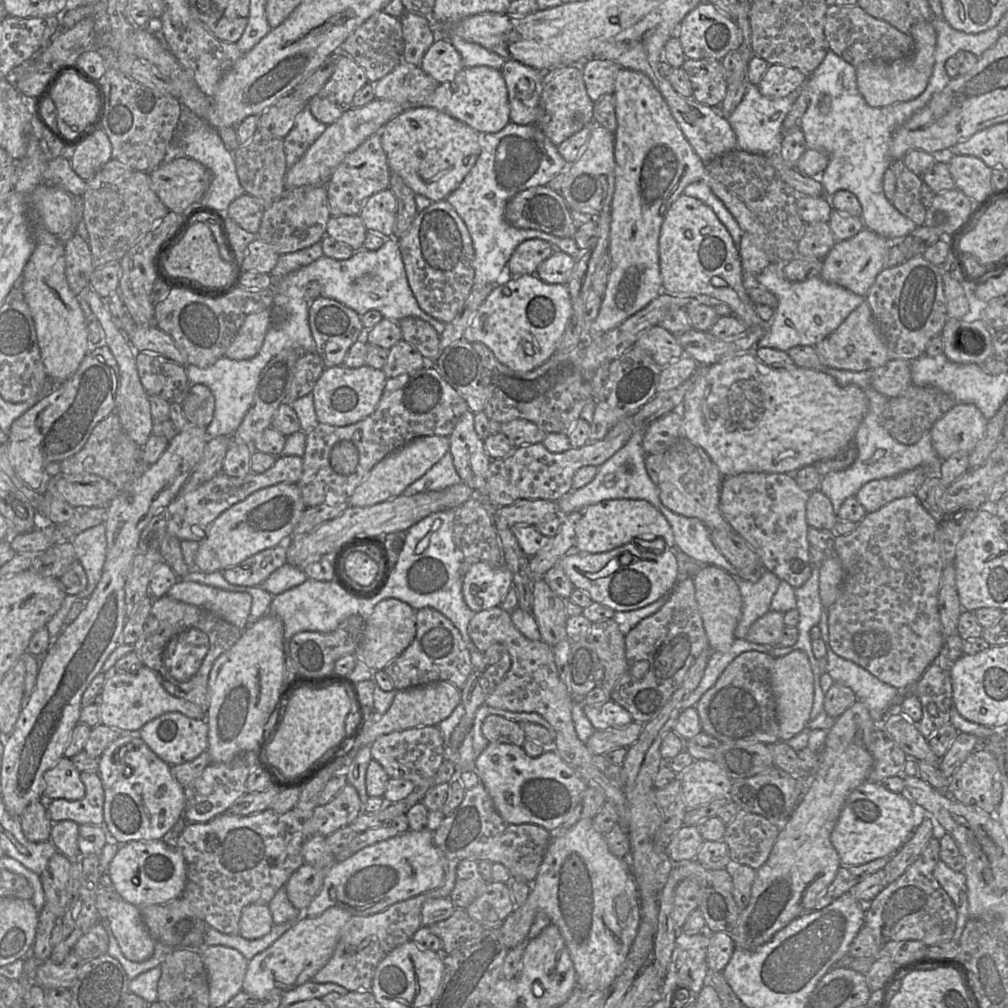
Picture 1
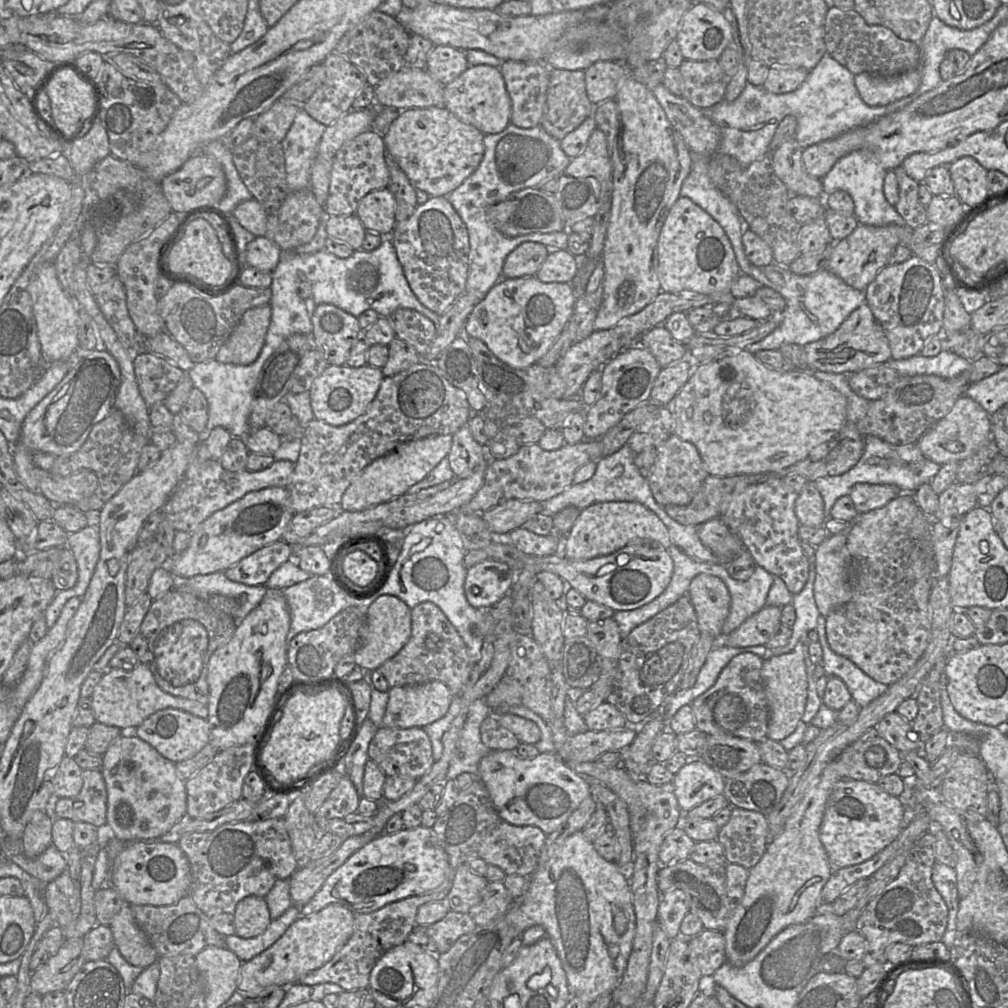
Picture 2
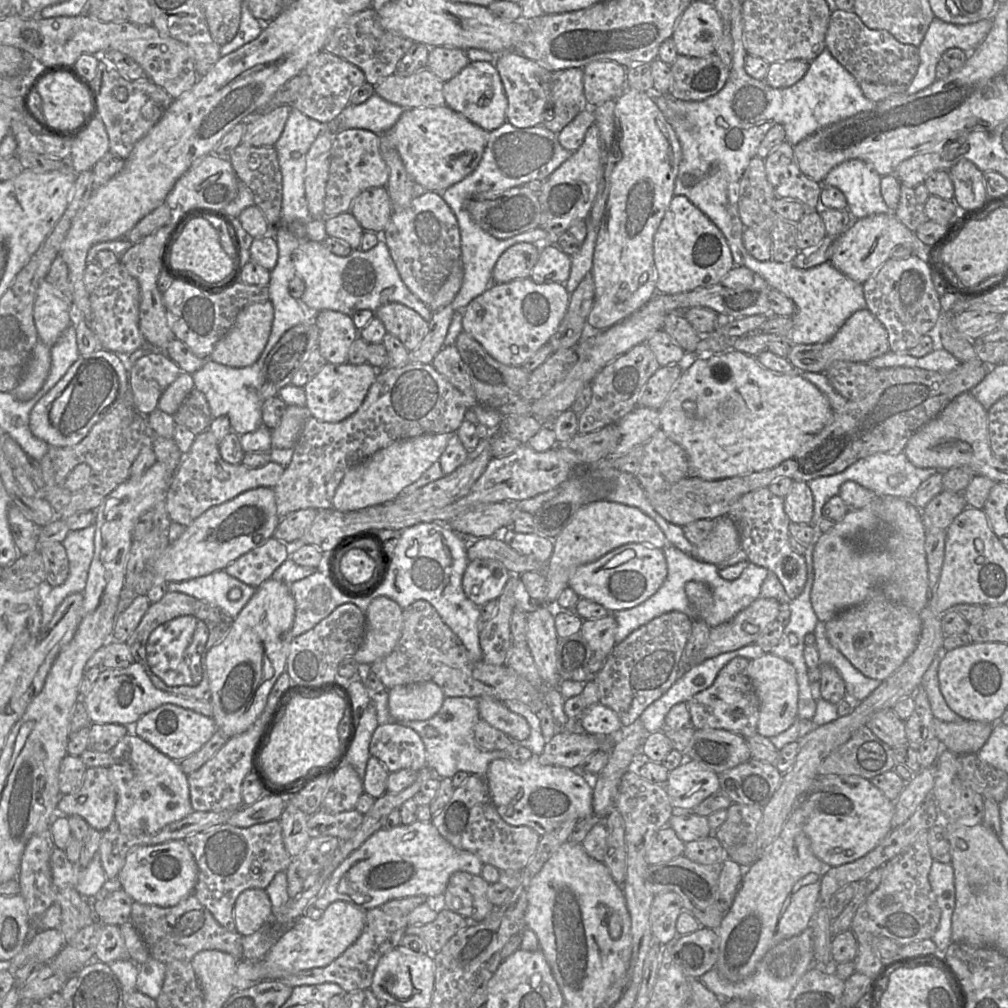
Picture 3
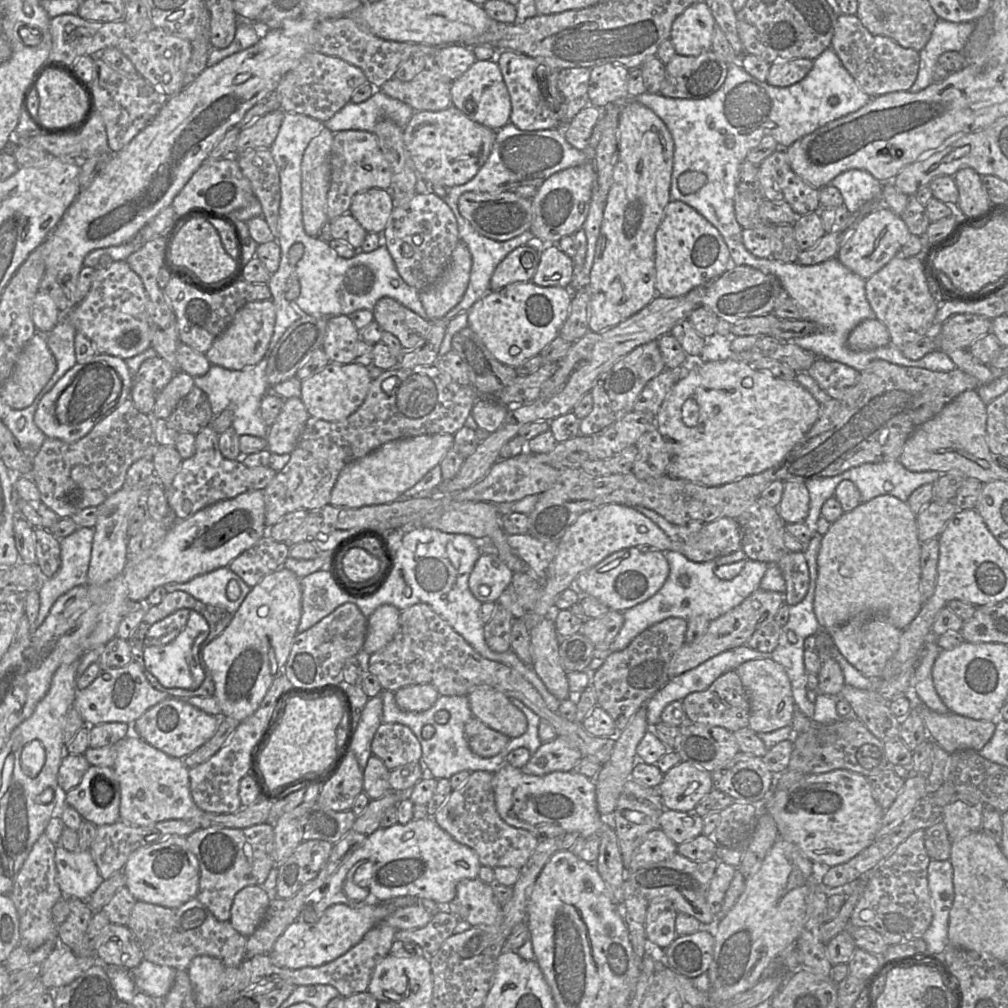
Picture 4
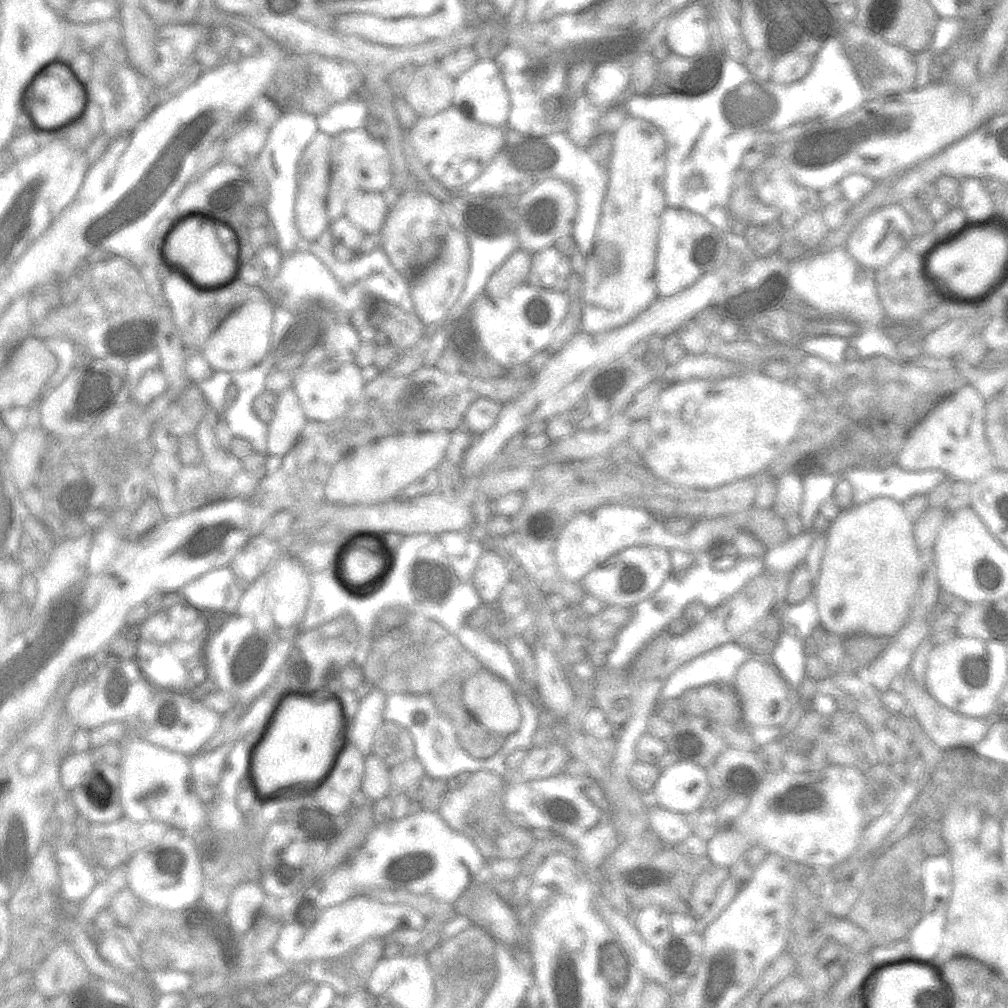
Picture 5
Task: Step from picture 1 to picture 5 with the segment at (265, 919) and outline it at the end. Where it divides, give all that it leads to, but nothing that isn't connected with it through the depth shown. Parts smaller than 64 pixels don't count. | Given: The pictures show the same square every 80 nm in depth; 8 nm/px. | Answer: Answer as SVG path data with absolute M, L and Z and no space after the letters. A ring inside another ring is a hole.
M245 882L234 890L226 915L237 933L244 935L252 927L265 898L259 882Z

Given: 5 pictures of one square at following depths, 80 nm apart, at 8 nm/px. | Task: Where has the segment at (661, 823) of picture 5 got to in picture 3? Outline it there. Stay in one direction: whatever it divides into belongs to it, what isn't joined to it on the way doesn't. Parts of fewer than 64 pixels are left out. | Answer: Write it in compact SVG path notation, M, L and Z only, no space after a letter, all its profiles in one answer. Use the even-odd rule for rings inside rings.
M673 808L673 815L668 821L668 825L684 843L704 839L713 833L707 817L690 811L689 809Z

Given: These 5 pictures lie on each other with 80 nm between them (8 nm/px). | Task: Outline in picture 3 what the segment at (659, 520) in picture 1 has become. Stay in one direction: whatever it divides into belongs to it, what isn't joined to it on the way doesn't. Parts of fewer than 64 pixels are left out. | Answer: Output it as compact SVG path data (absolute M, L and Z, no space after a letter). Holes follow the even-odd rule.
M607 500L580 508L571 523L554 539L554 551L545 566L546 604L555 606L559 594L569 587L569 581L579 566L594 562L612 550L630 543L645 544L657 549L664 549L669 545L658 524L638 508Z

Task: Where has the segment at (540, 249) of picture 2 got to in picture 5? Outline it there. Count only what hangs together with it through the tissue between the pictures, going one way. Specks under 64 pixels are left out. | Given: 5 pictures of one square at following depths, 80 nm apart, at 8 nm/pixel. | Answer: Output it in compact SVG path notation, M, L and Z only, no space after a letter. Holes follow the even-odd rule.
M518 248L490 276L485 295L499 298L515 287L527 283L531 269L533 254Z

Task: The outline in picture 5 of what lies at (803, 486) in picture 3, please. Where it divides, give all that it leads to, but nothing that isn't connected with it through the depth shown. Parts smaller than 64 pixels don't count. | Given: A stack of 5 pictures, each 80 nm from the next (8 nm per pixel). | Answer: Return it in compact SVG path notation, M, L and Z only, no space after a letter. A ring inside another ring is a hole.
M786 474L776 479L777 495L773 510L783 520L799 515L804 496L802 480L795 474Z

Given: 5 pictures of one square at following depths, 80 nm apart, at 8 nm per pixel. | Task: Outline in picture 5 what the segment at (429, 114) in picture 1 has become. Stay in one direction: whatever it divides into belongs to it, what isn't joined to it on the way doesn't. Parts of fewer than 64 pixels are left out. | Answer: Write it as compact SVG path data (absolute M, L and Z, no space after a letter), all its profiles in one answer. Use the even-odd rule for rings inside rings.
M455 106L432 117L419 117L407 132L408 141L430 174L448 189L473 181L504 145L505 128L481 124L466 118Z

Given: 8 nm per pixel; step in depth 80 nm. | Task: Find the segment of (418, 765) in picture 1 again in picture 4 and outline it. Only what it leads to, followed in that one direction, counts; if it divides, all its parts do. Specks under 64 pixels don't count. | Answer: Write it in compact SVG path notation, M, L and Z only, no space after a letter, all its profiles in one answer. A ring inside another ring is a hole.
M382 723L374 734L371 751L383 761L391 771L395 768L408 764L421 762L422 747L415 734L405 725L399 723Z

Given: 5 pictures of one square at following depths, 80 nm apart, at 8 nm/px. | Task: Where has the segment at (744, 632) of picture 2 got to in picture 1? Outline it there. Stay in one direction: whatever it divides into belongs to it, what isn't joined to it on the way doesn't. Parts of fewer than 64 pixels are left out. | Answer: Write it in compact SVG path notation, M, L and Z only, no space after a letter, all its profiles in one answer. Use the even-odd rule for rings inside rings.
M769 610L749 628L745 639L765 646L778 646L783 630L784 613Z

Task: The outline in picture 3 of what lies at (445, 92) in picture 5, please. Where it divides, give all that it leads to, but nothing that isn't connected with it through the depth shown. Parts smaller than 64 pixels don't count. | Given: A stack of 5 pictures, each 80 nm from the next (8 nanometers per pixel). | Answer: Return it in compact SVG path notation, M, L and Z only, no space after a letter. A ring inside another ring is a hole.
M428 68L409 76L392 74L375 85L375 93L404 109L444 106L443 82Z

